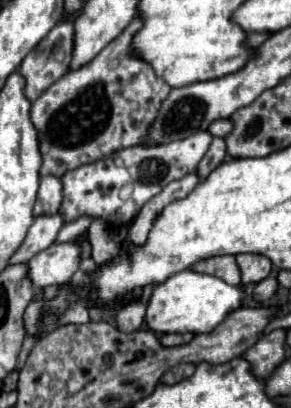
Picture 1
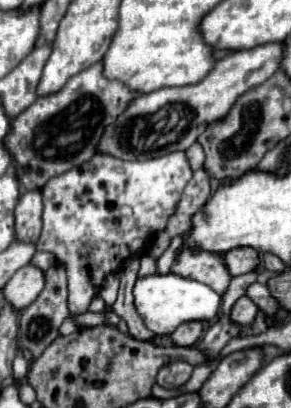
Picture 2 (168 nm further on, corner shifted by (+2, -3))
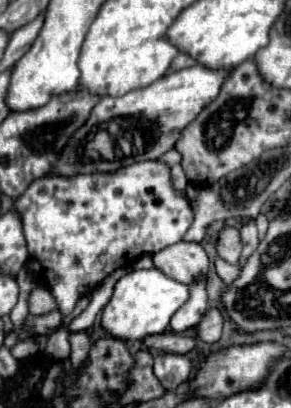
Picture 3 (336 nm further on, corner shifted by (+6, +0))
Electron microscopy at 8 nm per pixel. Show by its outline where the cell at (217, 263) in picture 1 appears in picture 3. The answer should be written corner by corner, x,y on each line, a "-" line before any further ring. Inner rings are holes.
176,243
152,255
154,265
180,283
196,283
208,277
210,261
200,243

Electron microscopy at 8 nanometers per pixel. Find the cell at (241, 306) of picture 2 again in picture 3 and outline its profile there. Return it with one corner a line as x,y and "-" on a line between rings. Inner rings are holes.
212,307
202,321
198,323
198,335
200,339
204,339
206,343
214,343
218,341
218,335
222,333
222,325
224,325
224,313
220,307

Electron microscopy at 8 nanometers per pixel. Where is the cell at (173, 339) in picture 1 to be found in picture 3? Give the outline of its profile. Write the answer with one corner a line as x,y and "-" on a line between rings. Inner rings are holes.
198,281
192,285
192,291
190,291
190,299
188,303
184,303
172,317
170,321
170,327
174,333
184,333
192,327
198,325
198,321
202,319
204,311
206,311
208,303
206,303
206,281

